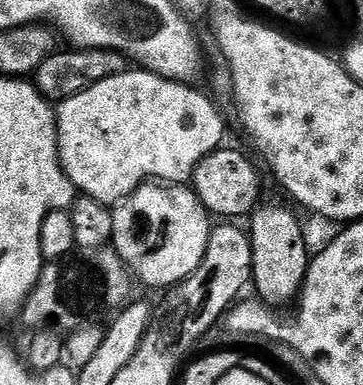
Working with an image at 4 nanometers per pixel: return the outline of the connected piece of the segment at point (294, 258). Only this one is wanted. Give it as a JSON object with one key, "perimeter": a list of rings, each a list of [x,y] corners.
{"perimeter":[[[264,205],[251,214],[252,229],[252,280],[251,284],[256,285],[255,296],[259,300],[273,306],[284,307],[284,304],[291,302],[299,294],[300,286],[304,284],[304,275],[308,270],[310,250],[303,241],[304,229],[301,218],[298,219],[284,205]]]}

